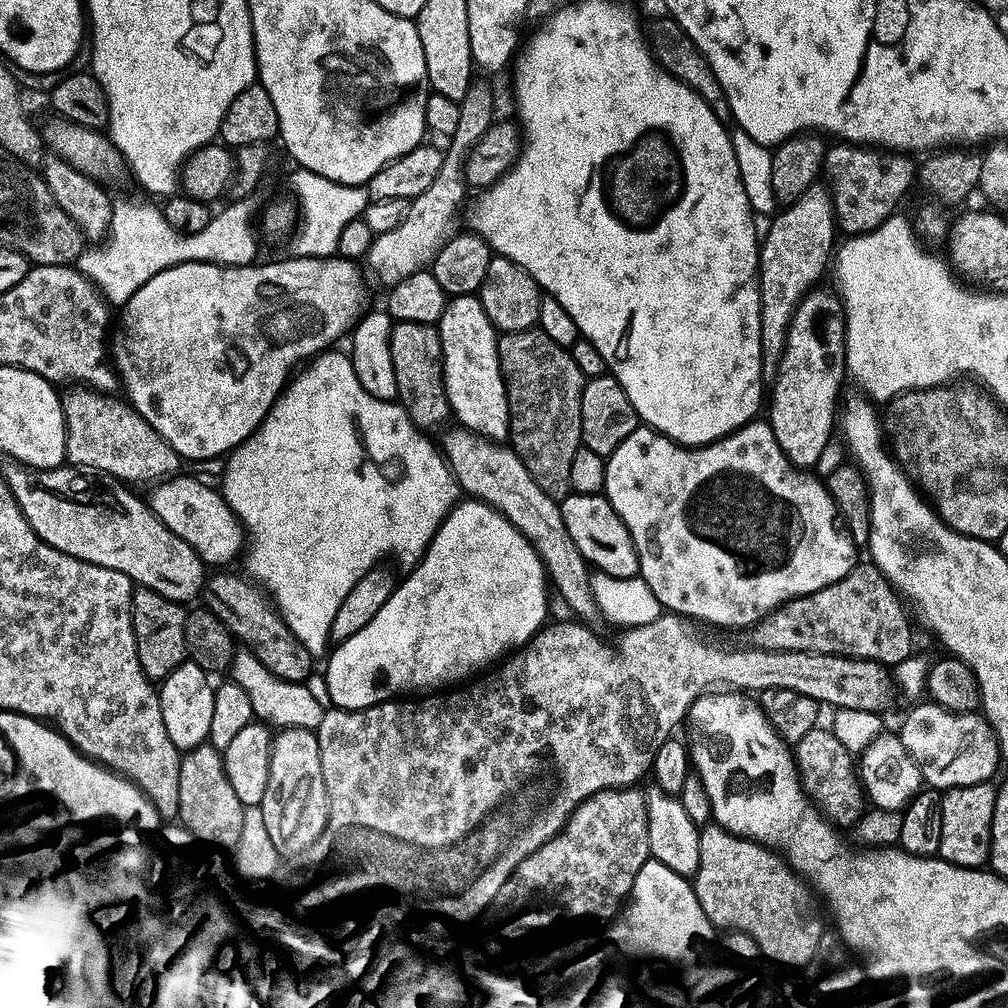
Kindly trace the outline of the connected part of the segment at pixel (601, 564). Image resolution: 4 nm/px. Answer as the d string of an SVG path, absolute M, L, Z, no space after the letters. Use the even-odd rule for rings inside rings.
M568 494L563 497L563 500L562 511L568 533L575 545L578 546L589 569L616 579L639 577L640 559L638 550L634 546L634 538L630 534L626 522L622 522L618 510L608 500L607 495Z

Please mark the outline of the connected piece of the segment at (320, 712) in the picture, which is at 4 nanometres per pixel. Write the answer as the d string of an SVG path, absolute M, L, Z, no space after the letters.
M237 651L232 658L231 672L231 683L237 684L248 695L253 713L257 717L267 718L273 725L281 724L279 727L284 730L290 728L315 730L319 728L326 711L325 705L322 706L316 701L315 694L308 689L308 686L289 684L287 680L279 680L277 676L270 674L270 670L260 661L260 657L255 651L240 653Z

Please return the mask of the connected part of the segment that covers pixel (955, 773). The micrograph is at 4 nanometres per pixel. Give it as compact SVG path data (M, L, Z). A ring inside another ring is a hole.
M937 702L921 703L913 707L908 725L902 731L904 745L913 761L924 763L922 776L933 789L970 788L995 781L1002 753L993 729L980 716L970 716L967 711L949 710Z

